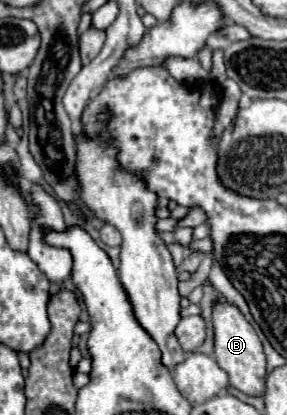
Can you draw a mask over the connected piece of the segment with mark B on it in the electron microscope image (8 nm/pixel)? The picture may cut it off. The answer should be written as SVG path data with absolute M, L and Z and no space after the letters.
M212 303L212 325L214 325L214 355L218 365L228 373L228 383L246 395L264 395L266 391L266 357L262 343L254 327L246 321L242 311L234 303Z

